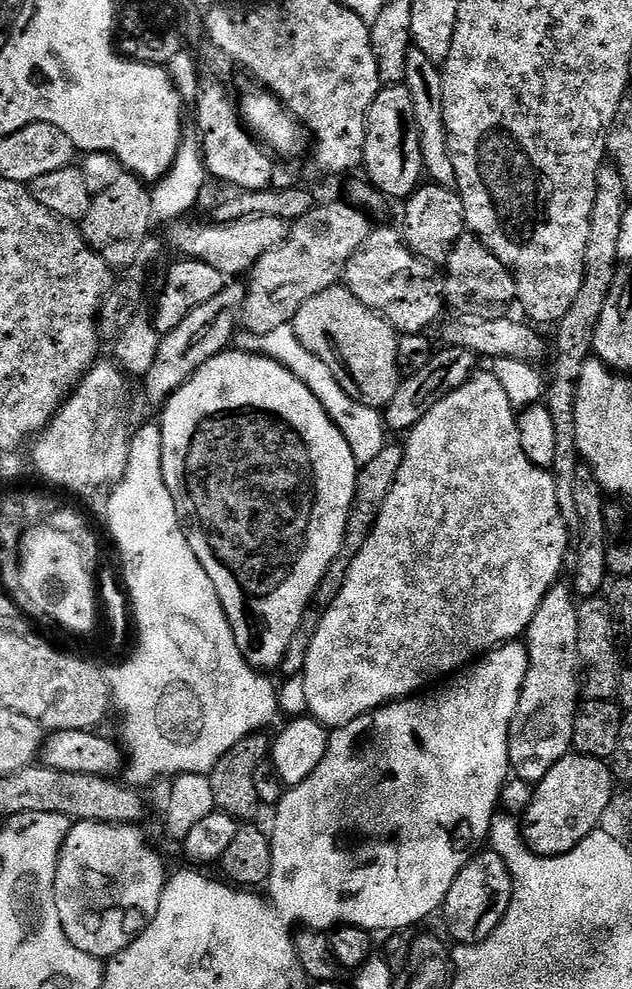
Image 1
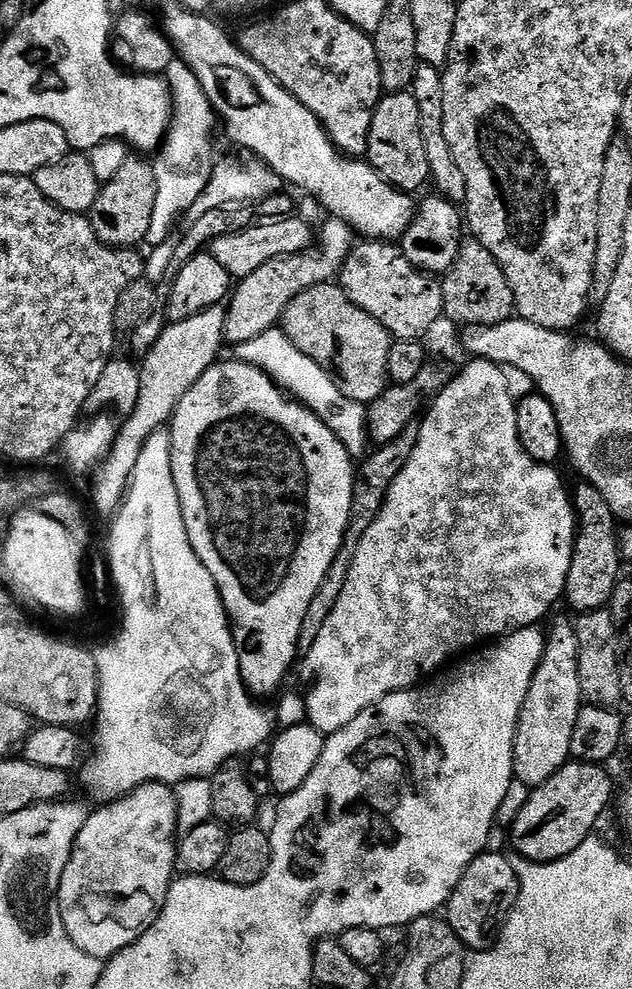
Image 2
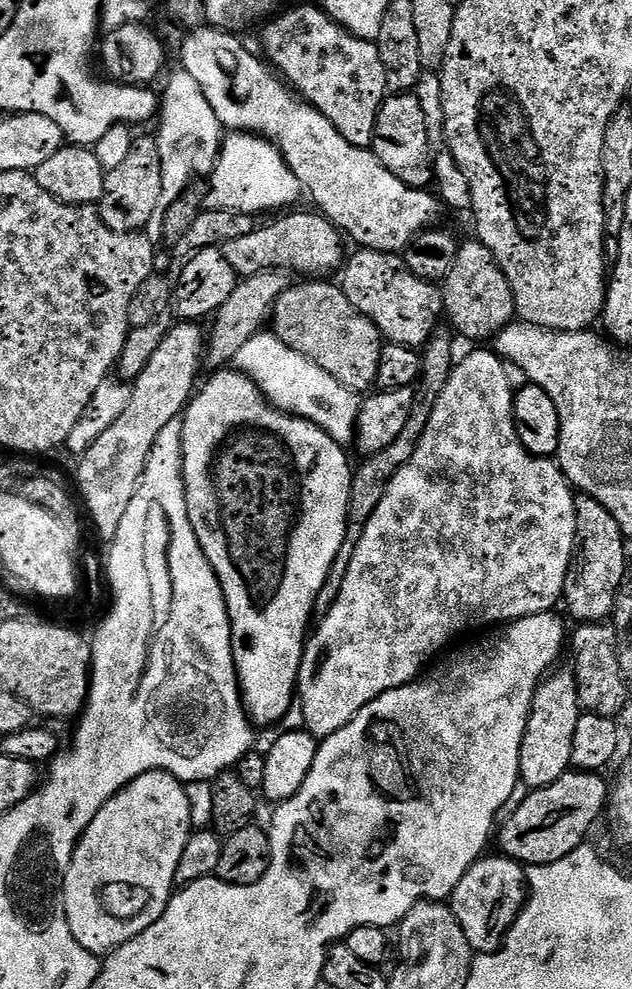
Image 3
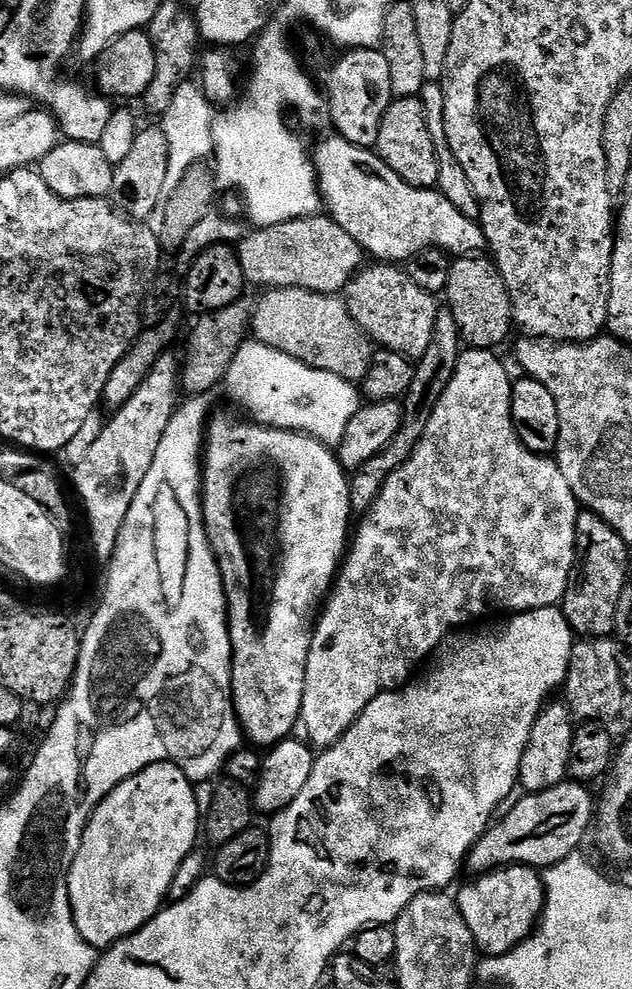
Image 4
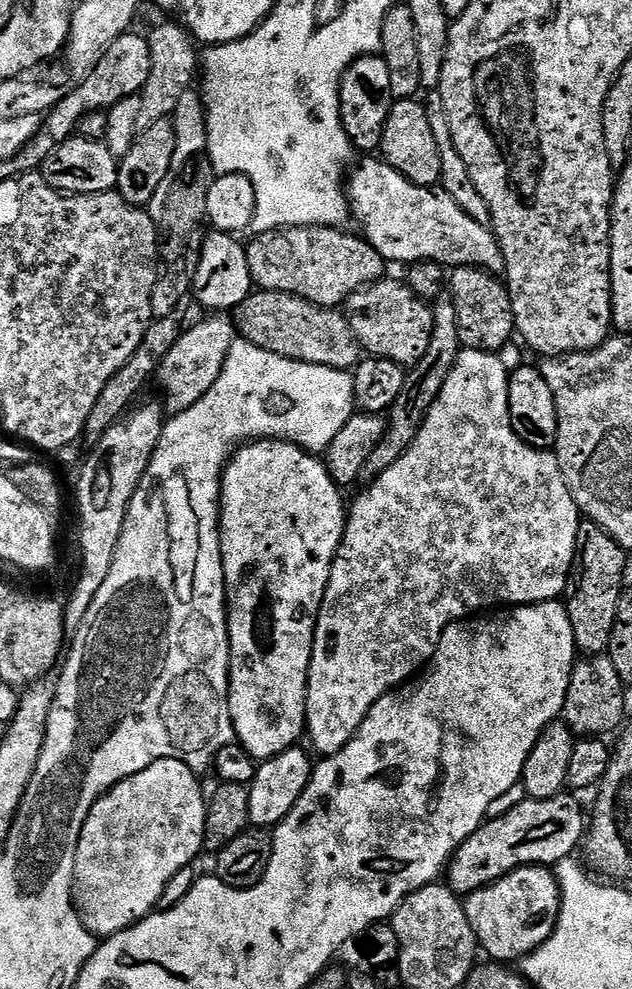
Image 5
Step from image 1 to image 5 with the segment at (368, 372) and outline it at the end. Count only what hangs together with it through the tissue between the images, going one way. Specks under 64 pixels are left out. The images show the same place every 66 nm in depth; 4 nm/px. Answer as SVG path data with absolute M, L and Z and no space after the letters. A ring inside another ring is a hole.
M253 291L252 295L246 298L246 302L242 302L234 309L234 323L239 339L258 346L262 350L270 350L270 354L278 354L282 358L290 358L314 366L330 366L345 370L355 369L362 359L361 346L354 338L354 330L343 311L323 308L306 298L298 298L294 294Z

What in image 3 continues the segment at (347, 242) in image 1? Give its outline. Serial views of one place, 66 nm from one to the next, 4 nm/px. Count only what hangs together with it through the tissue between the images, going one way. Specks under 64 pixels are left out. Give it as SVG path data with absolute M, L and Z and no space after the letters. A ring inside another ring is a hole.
M263 272L262 274L254 274L253 276L245 276L237 283L234 294L230 294L228 301L219 308L216 315L211 317L210 325L206 332L206 364L212 370L224 370L235 361L238 350L242 350L242 346L246 346L246 342L250 342L250 338L254 338L269 323L272 309L276 307L278 298L282 293L290 287L290 280L283 272Z

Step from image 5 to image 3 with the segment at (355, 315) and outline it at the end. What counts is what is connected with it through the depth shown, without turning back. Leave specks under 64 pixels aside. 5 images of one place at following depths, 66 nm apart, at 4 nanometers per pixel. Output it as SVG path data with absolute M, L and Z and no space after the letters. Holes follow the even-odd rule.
M360 248L345 259L338 272L340 289L350 298L350 306L358 310L380 331L389 344L423 349L439 320L444 316L444 294L437 285L418 278L406 266L403 255Z

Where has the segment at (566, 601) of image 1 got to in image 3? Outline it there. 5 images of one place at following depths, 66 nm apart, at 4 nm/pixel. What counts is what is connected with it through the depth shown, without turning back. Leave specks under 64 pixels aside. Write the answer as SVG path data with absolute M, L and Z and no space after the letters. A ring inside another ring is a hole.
M553 671L541 680L530 706L520 751L520 778L530 790L558 782L558 778L562 778L562 774L572 768L570 754L574 750L574 730L578 730L582 709L576 693L575 671L560 671Z

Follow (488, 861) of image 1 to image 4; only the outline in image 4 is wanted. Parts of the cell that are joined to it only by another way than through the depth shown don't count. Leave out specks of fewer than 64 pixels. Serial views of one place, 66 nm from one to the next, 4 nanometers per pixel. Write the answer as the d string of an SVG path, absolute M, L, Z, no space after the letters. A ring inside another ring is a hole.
M509 864L472 878L454 899L462 918L466 918L466 926L470 926L470 934L474 934L477 949L485 957L501 956L536 931L544 912L544 882L537 869Z

